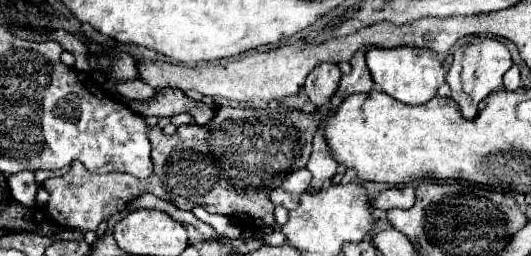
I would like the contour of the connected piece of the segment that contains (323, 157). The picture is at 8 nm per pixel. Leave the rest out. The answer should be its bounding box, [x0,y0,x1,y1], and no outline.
[307,134,337,190]

